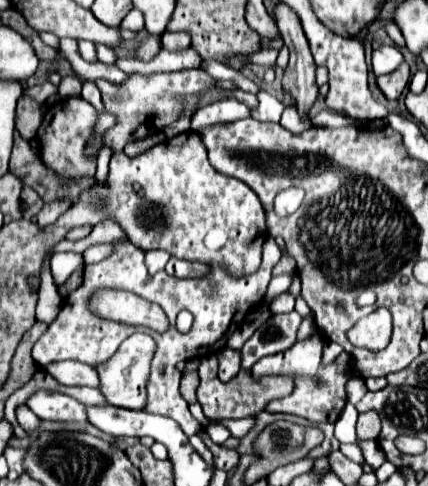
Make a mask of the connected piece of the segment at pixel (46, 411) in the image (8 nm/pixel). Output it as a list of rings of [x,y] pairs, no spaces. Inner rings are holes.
[[[36,391],[26,405],[40,417],[50,421],[86,421],[86,409],[76,399],[56,391]]]

